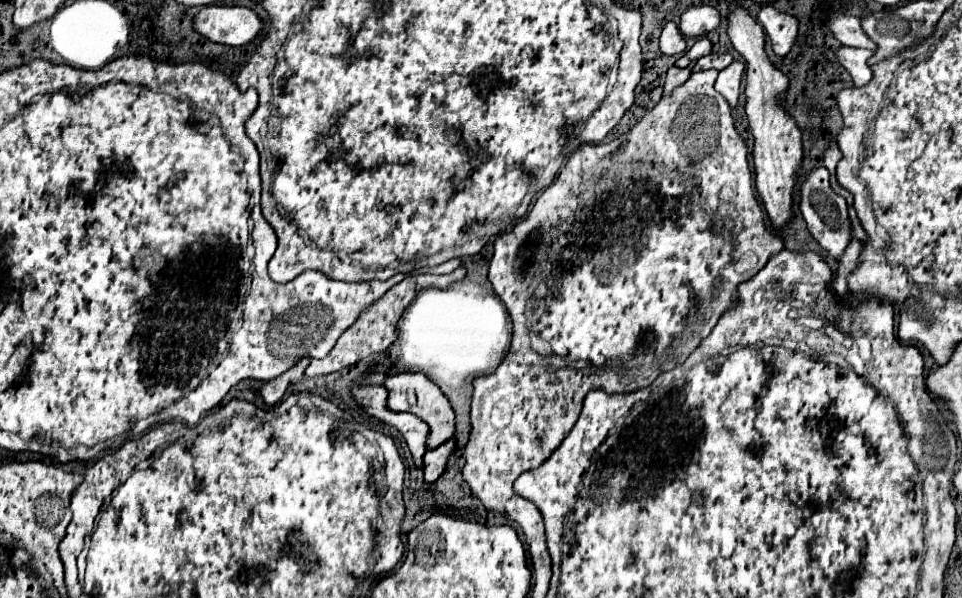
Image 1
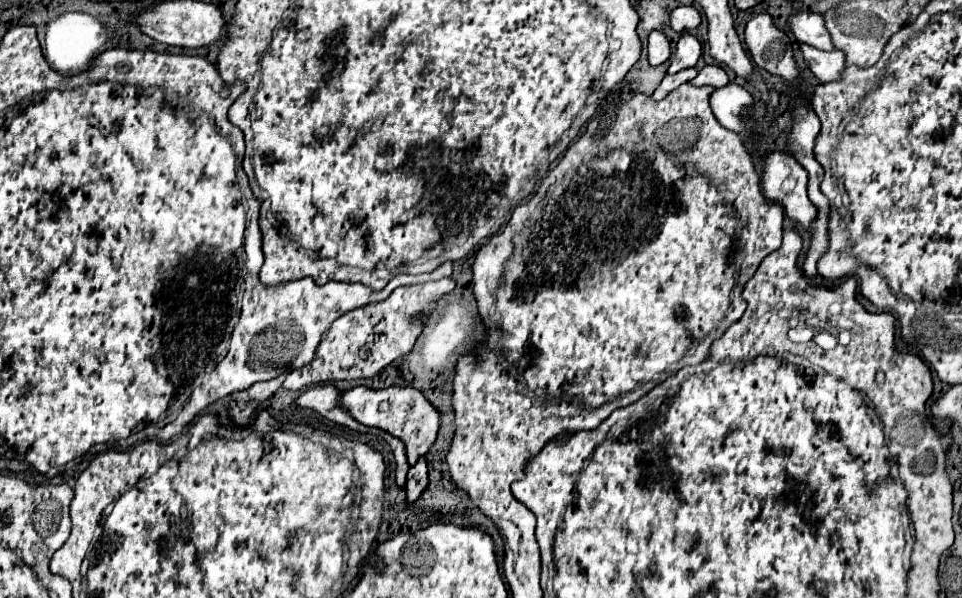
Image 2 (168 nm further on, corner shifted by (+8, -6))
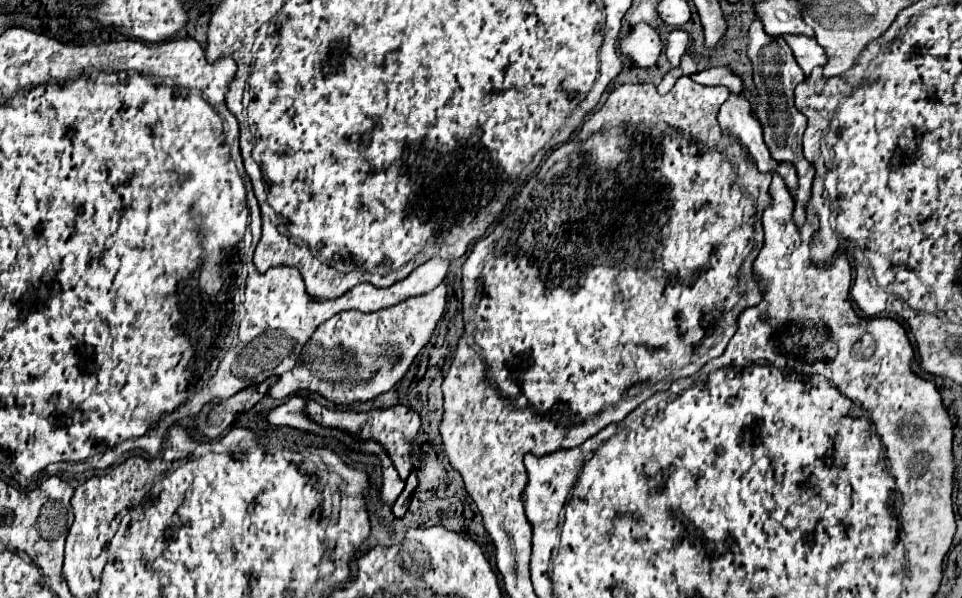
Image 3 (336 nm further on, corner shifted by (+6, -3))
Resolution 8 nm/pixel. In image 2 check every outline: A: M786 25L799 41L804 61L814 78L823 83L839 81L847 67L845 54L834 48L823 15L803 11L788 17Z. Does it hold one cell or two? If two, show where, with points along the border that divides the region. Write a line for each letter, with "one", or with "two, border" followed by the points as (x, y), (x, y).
A: two, border (799, 44), (803, 42), (822, 50), (834, 49)

